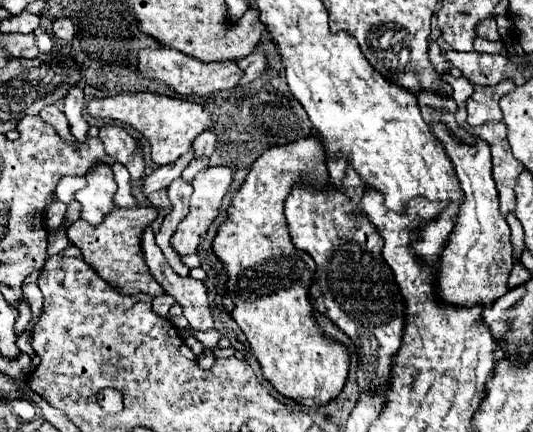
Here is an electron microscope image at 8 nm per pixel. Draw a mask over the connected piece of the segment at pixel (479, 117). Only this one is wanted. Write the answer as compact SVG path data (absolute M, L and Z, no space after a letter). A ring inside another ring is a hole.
M500 82L500 86L474 86L474 94L470 96L470 100L466 102L466 110L468 110L468 118L466 122L470 126L482 126L484 122L502 122L502 112L500 112L500 98L508 92L514 90L512 82Z

